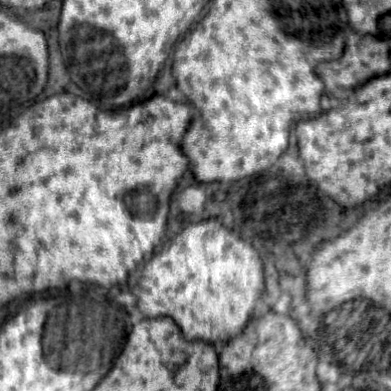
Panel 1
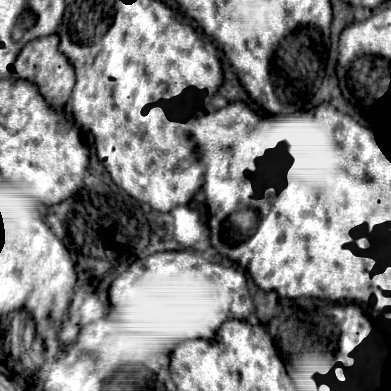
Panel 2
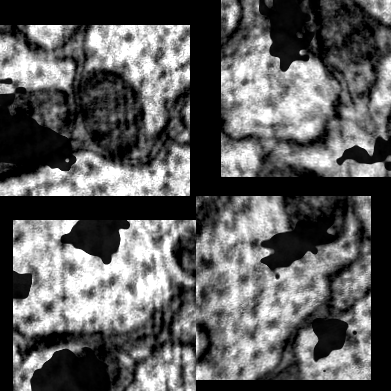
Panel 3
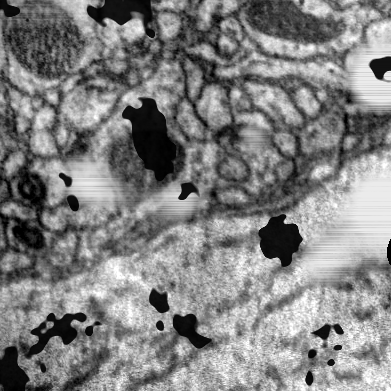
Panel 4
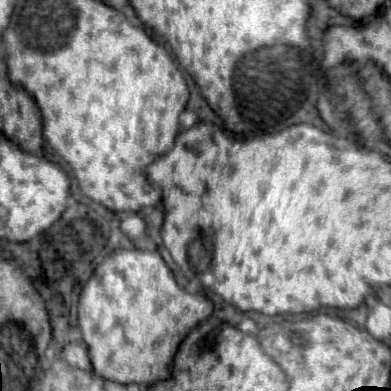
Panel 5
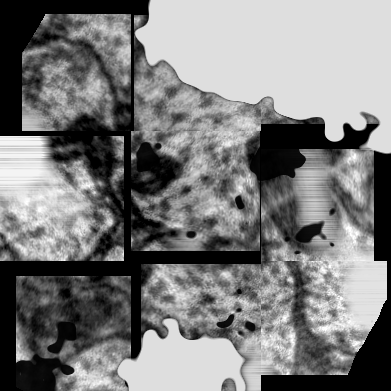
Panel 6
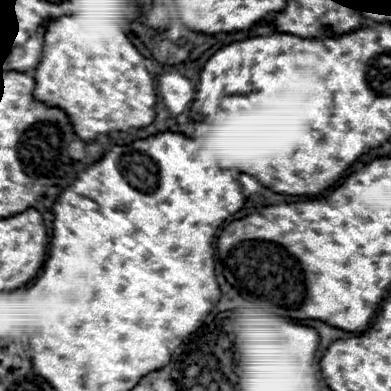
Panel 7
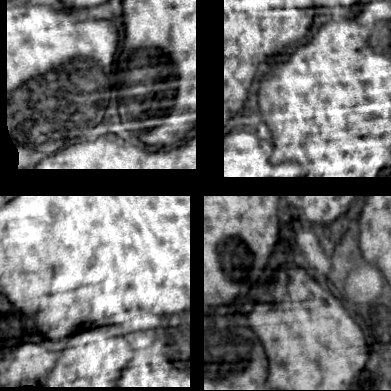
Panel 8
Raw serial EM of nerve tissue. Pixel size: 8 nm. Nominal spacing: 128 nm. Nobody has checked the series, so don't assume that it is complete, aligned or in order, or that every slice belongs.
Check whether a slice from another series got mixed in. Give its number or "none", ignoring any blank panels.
4

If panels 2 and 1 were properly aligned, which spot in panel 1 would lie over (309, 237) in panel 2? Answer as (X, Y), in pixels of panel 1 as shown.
(84, 226)

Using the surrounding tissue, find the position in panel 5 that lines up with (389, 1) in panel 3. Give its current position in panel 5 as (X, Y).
(30, 211)

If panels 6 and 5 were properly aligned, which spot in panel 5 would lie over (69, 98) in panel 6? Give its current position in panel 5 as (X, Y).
(225, 380)

